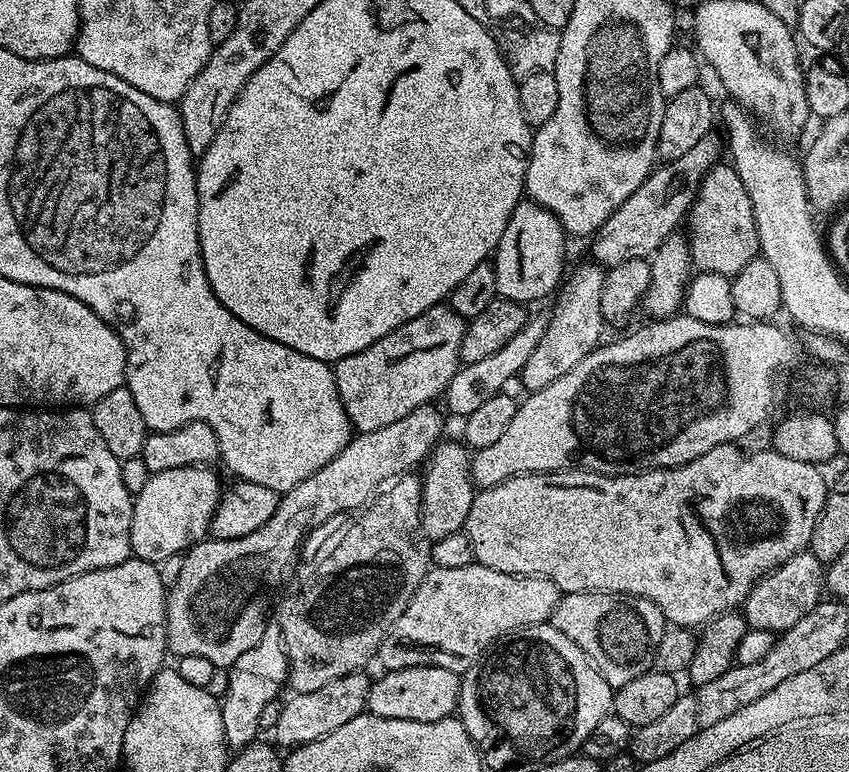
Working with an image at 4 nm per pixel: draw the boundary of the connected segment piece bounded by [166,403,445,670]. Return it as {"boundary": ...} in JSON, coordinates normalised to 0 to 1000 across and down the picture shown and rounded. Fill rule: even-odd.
{"boundary":[[[512,522],[495,523],[492,531],[483,531],[478,541],[459,547],[459,552],[450,552],[450,557],[416,563],[408,579],[392,596],[384,598],[379,609],[365,614],[360,624],[351,624],[351,630],[333,639],[323,666],[318,666],[318,676],[304,681],[299,692],[241,697],[216,716],[211,727],[212,737],[207,741],[207,753],[204,756],[201,753],[197,763],[197,843],[201,848],[204,845],[204,851],[207,852],[219,847],[238,847],[238,852],[252,858],[257,868],[267,868],[276,858],[280,858],[280,852],[285,852],[285,847],[290,847],[290,842],[299,842],[299,837],[310,835],[313,829],[311,812],[316,808],[316,781],[320,777],[320,766],[332,760],[347,744],[349,724],[353,720],[353,703],[357,702],[358,693],[371,679],[382,679],[399,663],[410,663],[413,658],[428,659],[458,624],[484,613],[489,601],[490,605],[498,602],[509,582],[519,574],[524,563],[524,535],[518,535],[514,527]]]}

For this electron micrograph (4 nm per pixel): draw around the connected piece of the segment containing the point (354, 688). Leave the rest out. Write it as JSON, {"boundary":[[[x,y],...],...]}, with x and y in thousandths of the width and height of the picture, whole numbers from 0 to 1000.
{"boundary":[[[428,869],[413,870],[403,878],[393,878],[393,883],[384,883],[384,889],[375,889],[375,894],[340,900],[340,907],[336,905],[330,915],[323,944],[324,962],[335,972],[353,969],[389,951],[389,946],[398,946],[398,940],[412,935],[412,930],[425,926],[433,909],[436,890],[436,881],[429,874]]]}

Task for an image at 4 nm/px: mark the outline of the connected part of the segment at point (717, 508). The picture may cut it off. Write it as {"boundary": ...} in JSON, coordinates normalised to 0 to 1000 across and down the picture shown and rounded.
{"boundary":[[[852,575],[841,578],[841,583],[832,583],[817,598],[808,598],[797,606],[768,606],[763,611],[748,611],[736,617],[715,617],[703,611],[691,611],[688,606],[663,606],[660,611],[621,611],[614,617],[603,617],[594,622],[587,630],[567,632],[556,644],[554,666],[549,666],[549,676],[544,685],[551,696],[556,709],[557,727],[568,733],[577,733],[577,738],[591,738],[596,744],[610,744],[611,746],[642,746],[653,759],[660,762],[661,768],[665,767],[727,767],[728,769],[742,769],[751,775],[761,775],[769,780],[780,790],[783,804],[788,810],[801,803],[796,793],[801,793],[801,777],[787,777],[787,694],[801,694],[801,684],[792,684],[792,674],[801,674],[801,653],[815,653],[815,658],[824,658],[829,663],[829,674],[834,674],[834,684],[843,689],[843,699],[853,705],[853,694],[848,689],[857,689],[857,684],[848,684],[848,663],[867,648],[872,658],[876,658],[876,736],[895,736],[895,731],[909,731],[909,725],[916,725],[923,731],[926,725],[935,718],[948,714],[956,703],[959,681],[971,659],[971,652],[975,644],[978,631],[976,623],[971,623],[971,617],[965,605],[949,598],[935,598],[935,593],[926,593],[921,588],[901,583],[901,585],[886,585],[880,591],[876,585],[870,585],[867,575]]]}

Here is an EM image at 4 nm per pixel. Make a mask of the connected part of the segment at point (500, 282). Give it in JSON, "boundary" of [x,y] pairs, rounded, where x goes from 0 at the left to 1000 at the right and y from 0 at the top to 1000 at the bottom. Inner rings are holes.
{"boundary":[[[614,258],[612,264],[605,267],[605,277],[601,277],[601,288],[596,288],[596,298],[591,298],[591,308],[582,328],[585,380],[592,387],[618,396],[625,395],[625,389],[636,389],[640,383],[648,382],[650,377],[651,382],[661,372],[662,359],[665,356],[664,311],[667,312],[667,302],[653,276],[628,259]]]}

